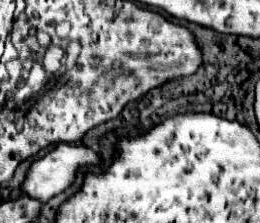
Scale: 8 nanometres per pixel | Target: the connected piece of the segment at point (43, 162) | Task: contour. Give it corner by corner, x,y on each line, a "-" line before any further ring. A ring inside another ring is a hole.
57,144
51,152
31,162
21,192
33,200
47,202
55,194
71,186
79,166
99,164
99,156
91,148
77,144

